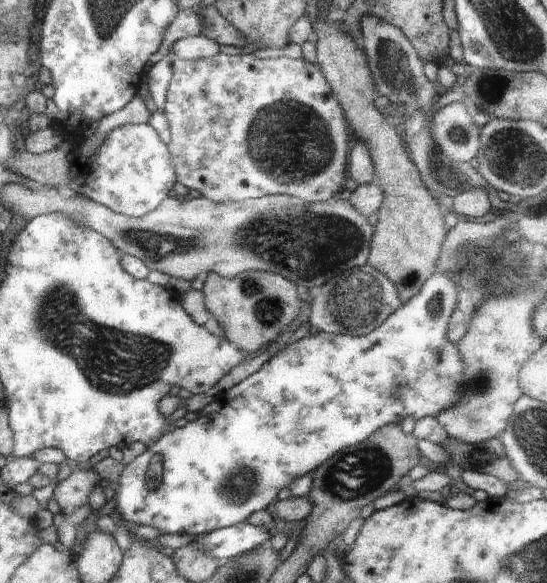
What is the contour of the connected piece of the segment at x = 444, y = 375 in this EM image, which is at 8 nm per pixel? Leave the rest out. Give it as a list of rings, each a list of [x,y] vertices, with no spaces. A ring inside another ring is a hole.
[[[435,272],[426,280],[425,286],[421,288],[417,296],[410,298],[408,302],[402,303],[401,308],[390,315],[380,327],[364,336],[348,336],[318,332],[316,335],[306,336],[292,344],[286,345],[270,360],[252,375],[248,376],[234,387],[221,391],[213,402],[206,405],[194,421],[188,422],[181,428],[172,427],[157,442],[146,447],[146,450],[134,458],[125,466],[116,481],[116,507],[115,510],[129,526],[144,525],[152,526],[161,534],[188,534],[198,536],[209,533],[222,527],[234,526],[235,524],[246,523],[249,516],[254,512],[267,509],[270,504],[277,502],[276,496],[283,488],[288,488],[294,480],[300,476],[306,476],[317,470],[321,464],[332,459],[338,451],[344,451],[346,447],[364,442],[373,432],[389,424],[402,424],[405,419],[412,418],[415,422],[422,418],[433,417],[443,410],[454,406],[460,398],[460,384],[462,376],[466,376],[465,362],[456,343],[450,342],[448,338],[449,323],[457,308],[458,284],[454,280],[454,274],[450,272]],[[154,456],[162,456],[163,481],[155,489],[147,486],[146,472],[150,468],[150,462]]]

